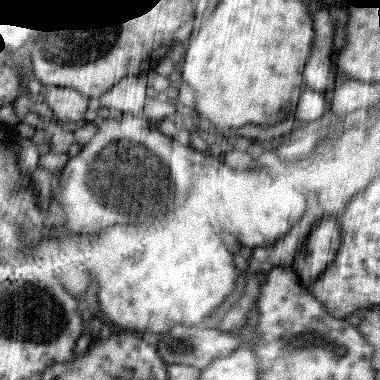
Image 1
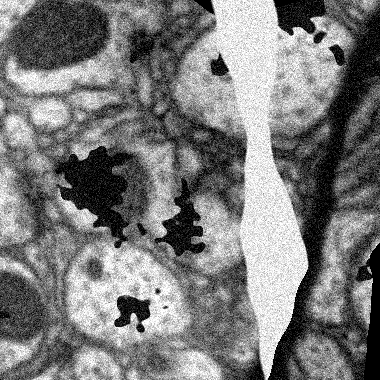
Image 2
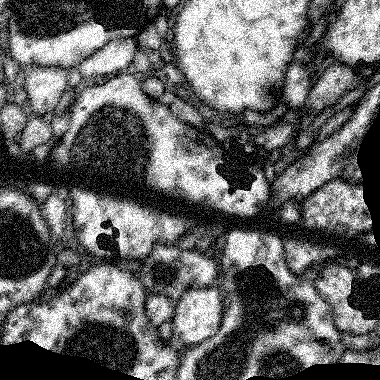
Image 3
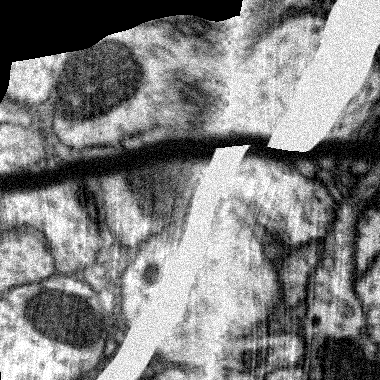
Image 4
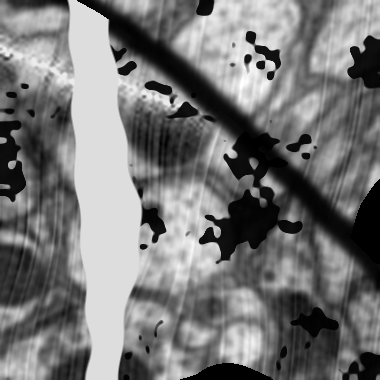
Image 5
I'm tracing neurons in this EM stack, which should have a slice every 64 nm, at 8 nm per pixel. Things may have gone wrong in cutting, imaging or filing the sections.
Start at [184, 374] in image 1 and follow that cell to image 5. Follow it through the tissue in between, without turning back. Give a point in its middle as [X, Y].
[199, 338]

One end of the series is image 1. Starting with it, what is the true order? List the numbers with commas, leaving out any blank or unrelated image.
1, 3, 4, 5, 2

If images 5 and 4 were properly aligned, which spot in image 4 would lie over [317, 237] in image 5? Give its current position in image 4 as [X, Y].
[358, 285]

